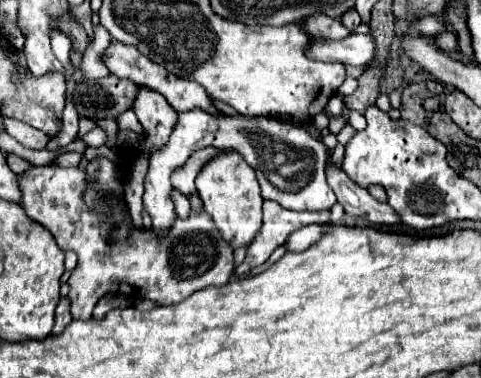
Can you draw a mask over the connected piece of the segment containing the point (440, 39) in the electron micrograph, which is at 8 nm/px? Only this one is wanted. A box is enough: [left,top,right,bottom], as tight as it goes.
[435,32,457,52]

